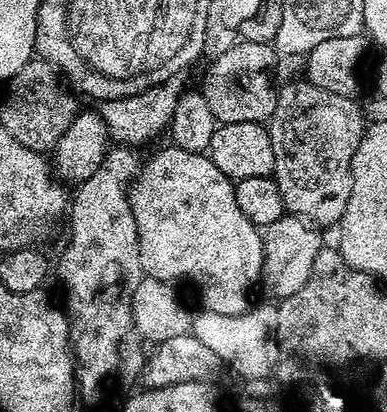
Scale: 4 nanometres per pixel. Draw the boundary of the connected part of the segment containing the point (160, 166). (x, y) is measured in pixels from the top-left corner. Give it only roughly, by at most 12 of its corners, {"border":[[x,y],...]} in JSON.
{"border":[[169,144],[132,182],[140,269],[249,312],[261,230],[212,158]]}

